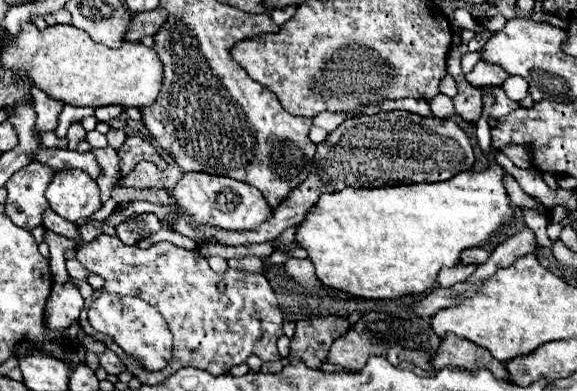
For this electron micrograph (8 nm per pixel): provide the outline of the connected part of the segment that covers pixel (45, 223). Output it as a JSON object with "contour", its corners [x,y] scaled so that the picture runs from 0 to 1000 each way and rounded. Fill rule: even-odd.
{"contour":[[[90,535],[76,540],[76,550],[73,550],[73,581],[83,586],[83,591],[94,591],[101,601],[111,601],[118,611],[139,611],[135,606],[135,586],[121,565],[111,565],[111,555],[90,545]]]}

